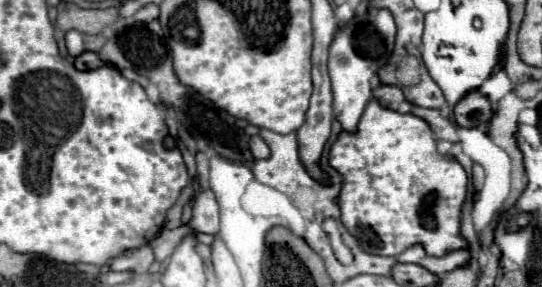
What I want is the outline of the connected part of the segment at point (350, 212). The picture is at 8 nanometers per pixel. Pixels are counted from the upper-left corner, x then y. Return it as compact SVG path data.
M372 98L358 122L356 132L342 130L338 134L330 148L328 164L342 176L342 190L336 196L340 220L364 252L400 256L404 250L420 244L428 256L444 256L452 250L468 248L466 238L460 234L462 208L468 194L468 176L454 156L438 152L436 136L422 118L384 108L376 98Z

